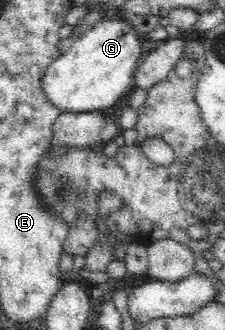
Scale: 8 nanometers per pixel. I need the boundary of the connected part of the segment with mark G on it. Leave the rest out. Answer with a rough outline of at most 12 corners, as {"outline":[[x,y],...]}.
{"outline":[[103,18],[42,74],[64,113],[130,91],[142,35]]}

